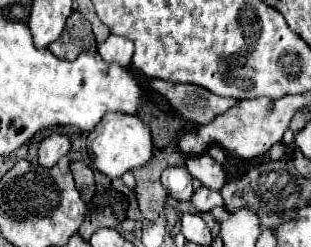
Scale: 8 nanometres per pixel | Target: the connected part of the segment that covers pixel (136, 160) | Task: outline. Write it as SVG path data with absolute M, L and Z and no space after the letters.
M122 112L106 114L98 122L98 126L88 134L88 146L92 152L94 168L106 174L108 178L120 178L124 172L144 166L154 152L150 128L138 116L130 116Z

